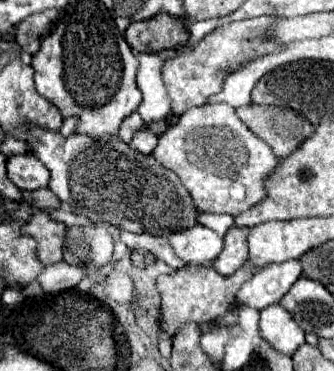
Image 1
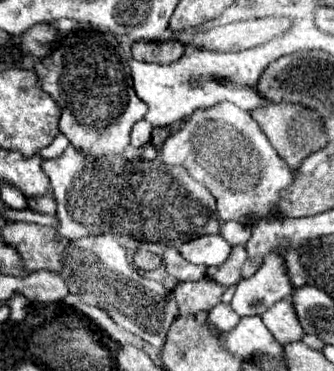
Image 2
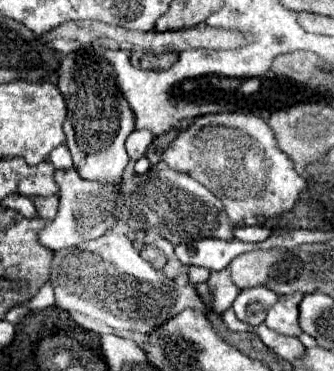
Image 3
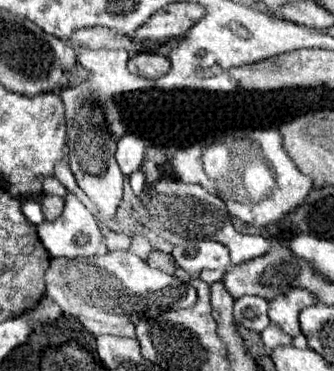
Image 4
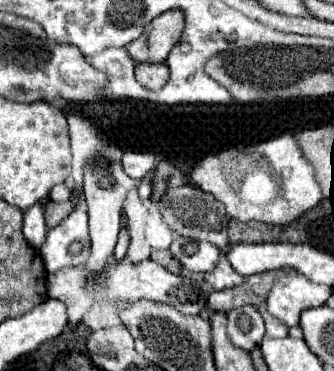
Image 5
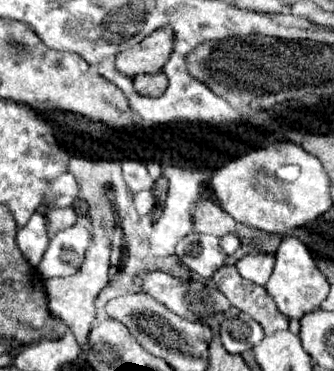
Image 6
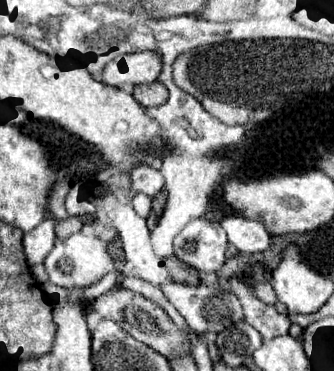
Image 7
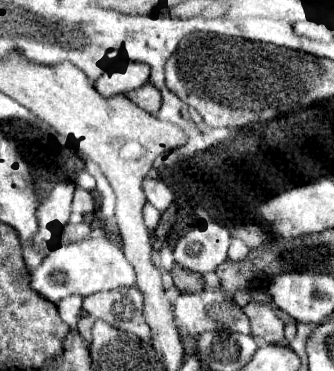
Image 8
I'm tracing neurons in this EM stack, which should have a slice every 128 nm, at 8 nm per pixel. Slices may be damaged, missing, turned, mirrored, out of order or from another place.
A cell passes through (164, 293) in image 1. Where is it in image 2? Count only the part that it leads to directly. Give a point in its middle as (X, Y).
(194, 297)

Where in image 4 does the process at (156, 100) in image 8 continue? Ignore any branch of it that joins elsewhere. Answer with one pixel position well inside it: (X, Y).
(150, 66)

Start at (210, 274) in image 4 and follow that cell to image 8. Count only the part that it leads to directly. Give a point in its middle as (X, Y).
(264, 323)

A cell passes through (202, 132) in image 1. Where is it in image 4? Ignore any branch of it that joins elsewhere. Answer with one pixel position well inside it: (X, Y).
(249, 169)

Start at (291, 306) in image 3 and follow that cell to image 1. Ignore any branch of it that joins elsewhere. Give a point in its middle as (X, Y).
(280, 330)

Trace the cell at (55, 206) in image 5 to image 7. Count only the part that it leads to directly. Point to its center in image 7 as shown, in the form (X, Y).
(65, 227)

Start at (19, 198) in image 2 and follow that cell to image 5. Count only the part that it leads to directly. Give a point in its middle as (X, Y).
(35, 230)

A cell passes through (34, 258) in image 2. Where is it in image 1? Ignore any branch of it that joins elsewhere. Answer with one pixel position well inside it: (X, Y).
(50, 234)

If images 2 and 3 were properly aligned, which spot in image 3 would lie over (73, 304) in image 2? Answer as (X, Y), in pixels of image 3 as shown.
(71, 303)

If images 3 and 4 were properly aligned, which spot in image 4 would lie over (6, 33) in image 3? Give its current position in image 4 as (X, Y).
(10, 33)

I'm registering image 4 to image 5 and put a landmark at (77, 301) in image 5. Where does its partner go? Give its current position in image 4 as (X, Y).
(79, 303)

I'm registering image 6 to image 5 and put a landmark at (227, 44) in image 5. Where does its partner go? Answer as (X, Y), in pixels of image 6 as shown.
(229, 42)

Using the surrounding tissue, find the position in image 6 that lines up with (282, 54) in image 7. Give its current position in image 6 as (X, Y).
(280, 53)

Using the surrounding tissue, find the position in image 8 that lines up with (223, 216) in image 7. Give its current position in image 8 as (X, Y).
(225, 219)

